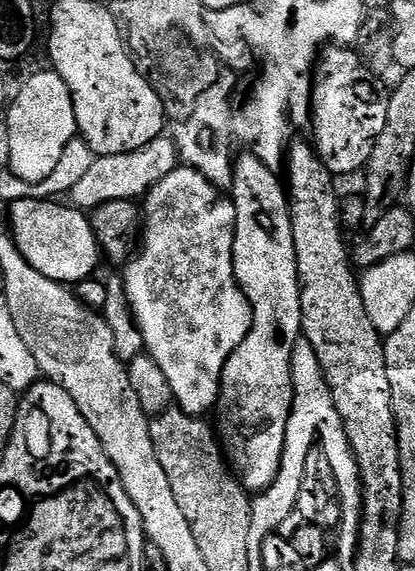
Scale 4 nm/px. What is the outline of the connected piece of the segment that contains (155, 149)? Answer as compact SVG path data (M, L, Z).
M167 134L149 142L149 146L141 146L141 150L133 150L129 154L96 156L93 166L89 166L89 171L77 181L77 186L73 186L69 194L70 203L80 210L94 210L105 202L138 201L146 196L150 188L157 186L165 174L180 167L180 164L179 151L175 148L172 137Z

